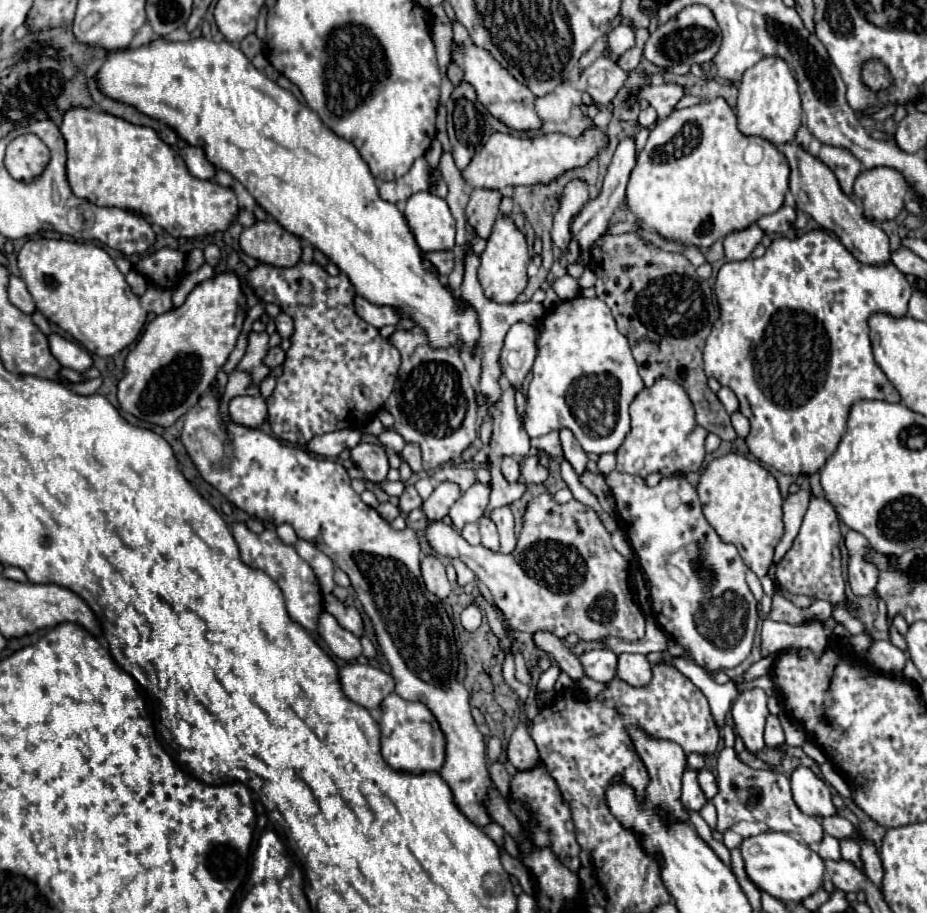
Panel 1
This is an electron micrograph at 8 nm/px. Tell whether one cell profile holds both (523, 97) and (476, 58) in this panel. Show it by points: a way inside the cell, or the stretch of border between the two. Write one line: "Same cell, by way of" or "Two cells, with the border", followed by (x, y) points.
Same cell, by way of (486, 76)

